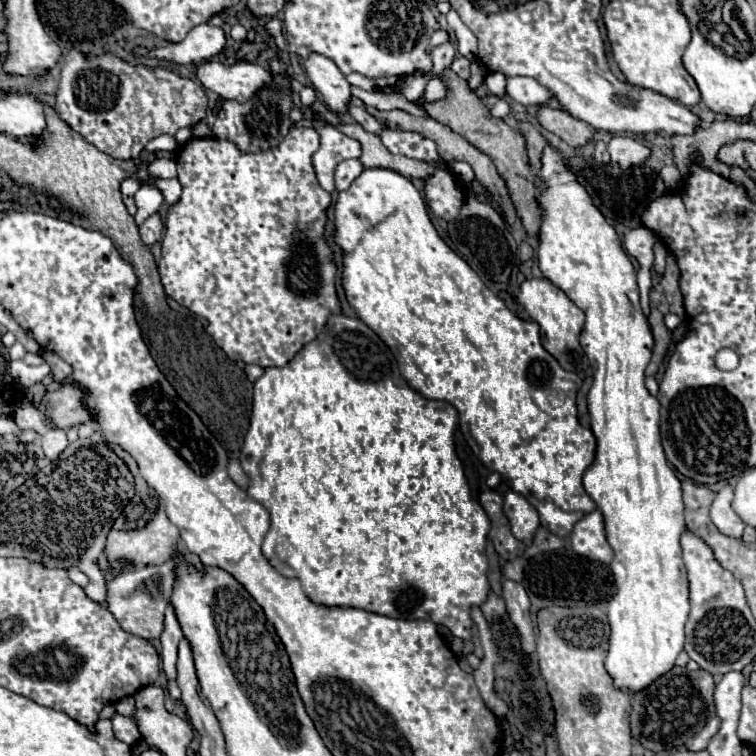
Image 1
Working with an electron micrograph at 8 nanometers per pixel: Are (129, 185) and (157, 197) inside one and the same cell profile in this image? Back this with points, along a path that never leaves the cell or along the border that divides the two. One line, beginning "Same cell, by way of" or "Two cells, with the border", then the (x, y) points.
Two cells, with the border (134, 215), (137, 213), (137, 205), (134, 201), (134, 195), (138, 192), (138, 189), (140, 189), (140, 187), (142, 187), (144, 183)

